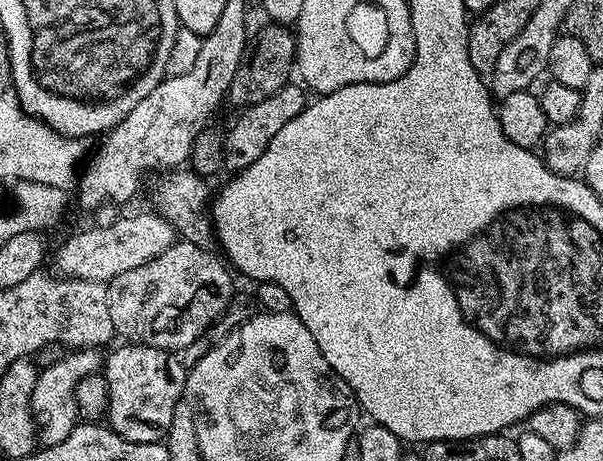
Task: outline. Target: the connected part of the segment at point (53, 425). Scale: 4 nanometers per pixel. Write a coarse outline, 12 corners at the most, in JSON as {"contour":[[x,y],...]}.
{"contour":[[97,348],[67,351],[39,371],[31,409],[43,445],[80,423],[76,386],[99,371]]}

